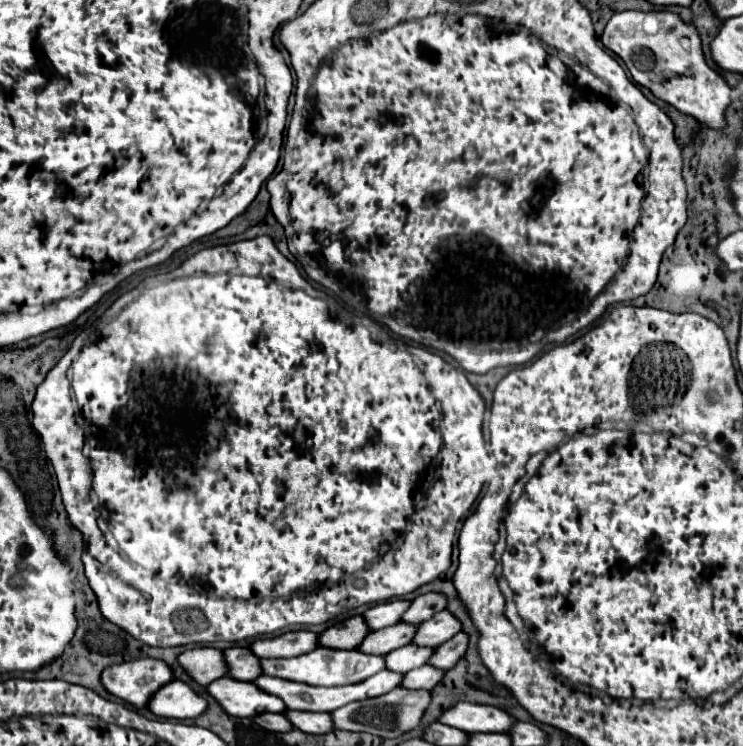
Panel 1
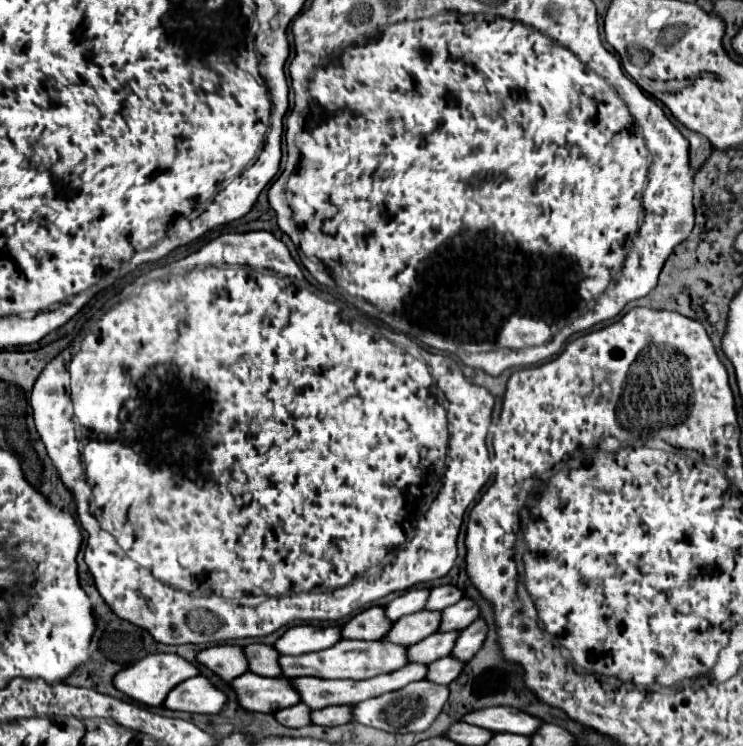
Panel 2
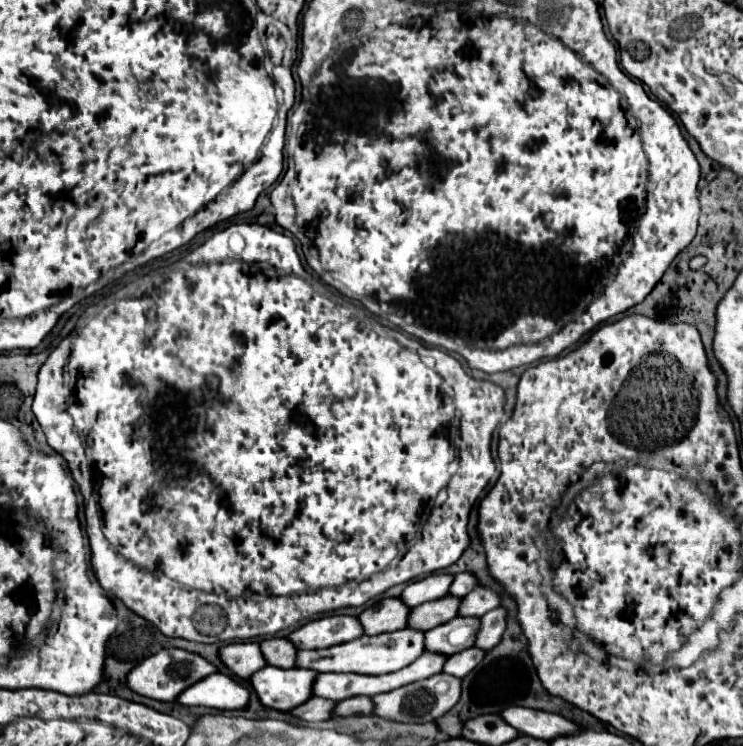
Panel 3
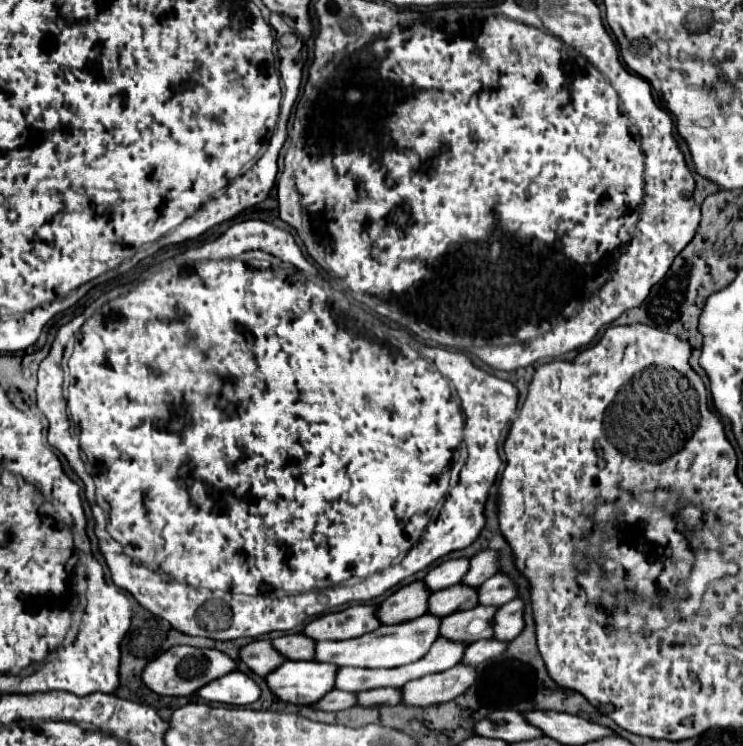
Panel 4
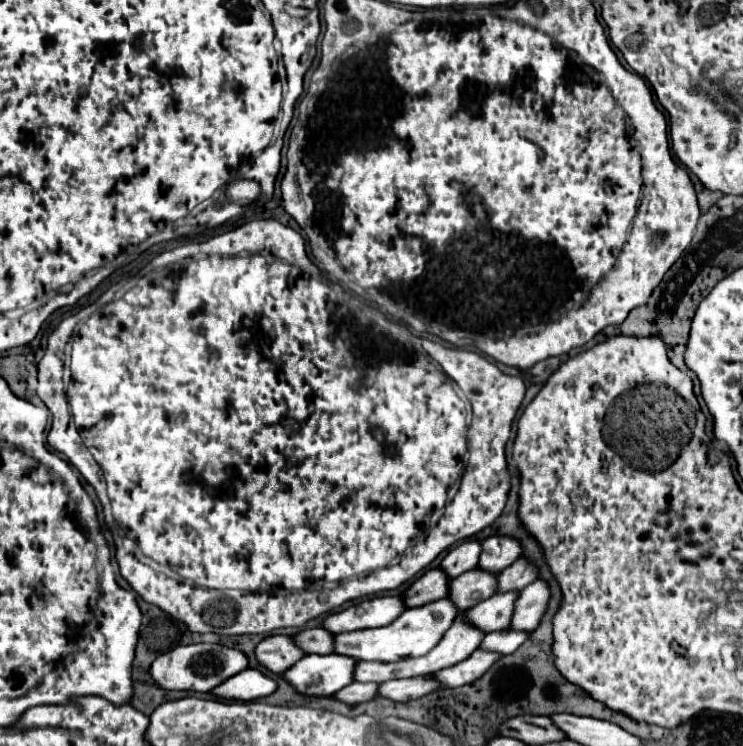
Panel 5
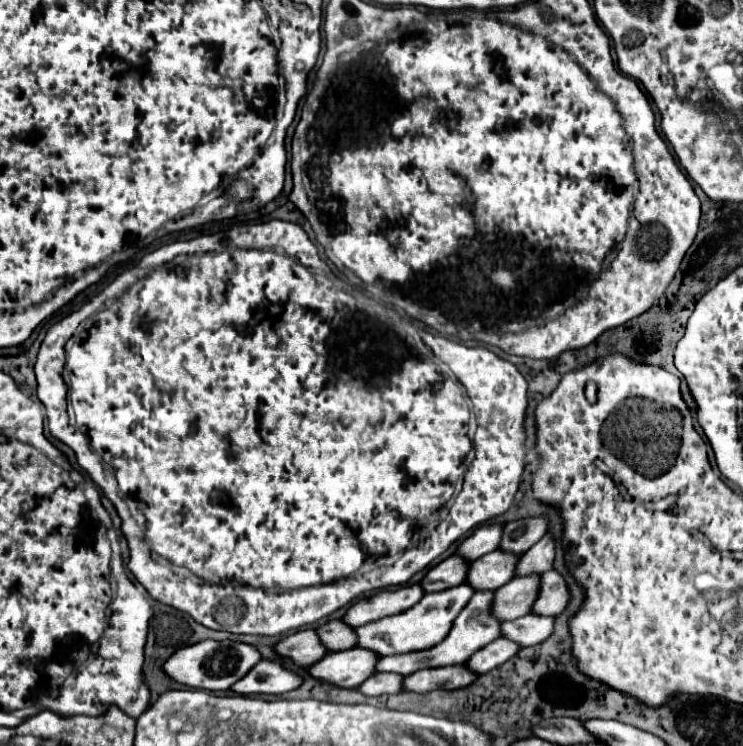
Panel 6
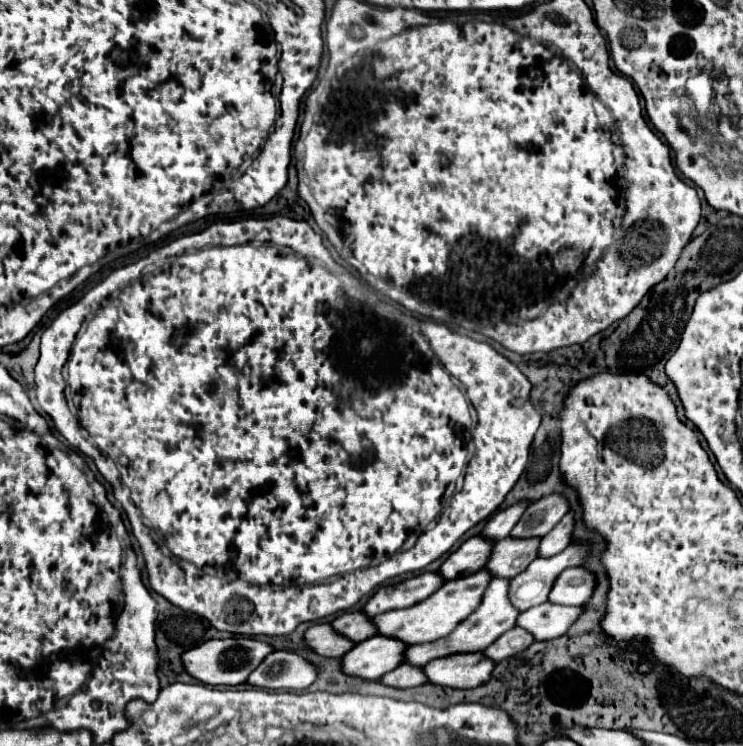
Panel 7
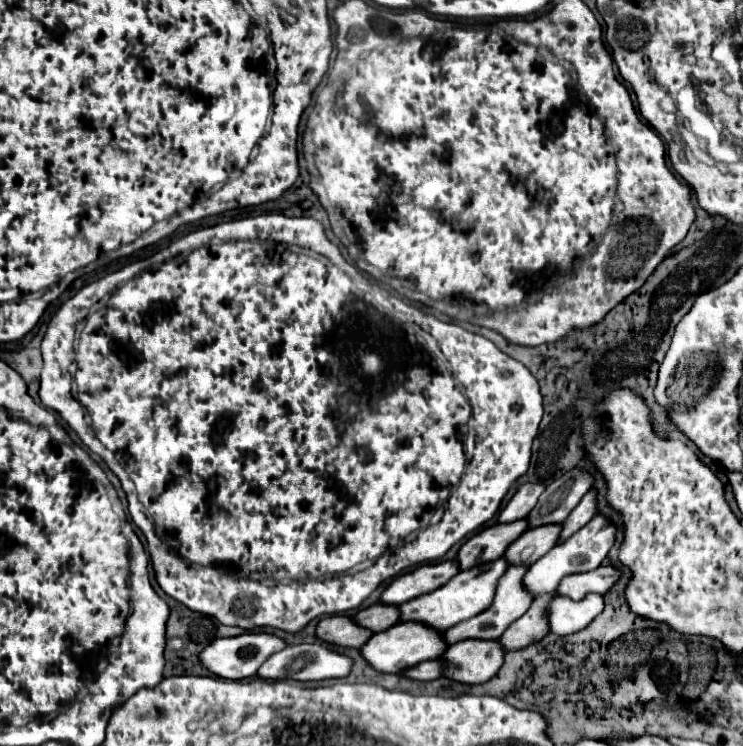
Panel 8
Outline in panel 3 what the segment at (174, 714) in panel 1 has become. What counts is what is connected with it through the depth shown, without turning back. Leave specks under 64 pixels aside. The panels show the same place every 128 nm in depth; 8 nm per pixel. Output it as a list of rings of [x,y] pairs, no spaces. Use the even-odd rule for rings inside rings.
[[[214,672],[184,690],[178,698],[184,706],[208,706],[218,710],[238,710],[250,700],[250,692],[234,678]]]

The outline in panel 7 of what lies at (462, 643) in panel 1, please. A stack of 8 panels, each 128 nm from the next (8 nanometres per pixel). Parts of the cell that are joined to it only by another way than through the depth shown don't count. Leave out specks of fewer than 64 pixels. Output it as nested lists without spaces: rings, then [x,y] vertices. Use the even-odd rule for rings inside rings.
[[[566,568],[556,578],[548,600],[564,606],[584,606],[588,596],[592,596],[592,588],[596,588],[594,572],[584,568]]]

